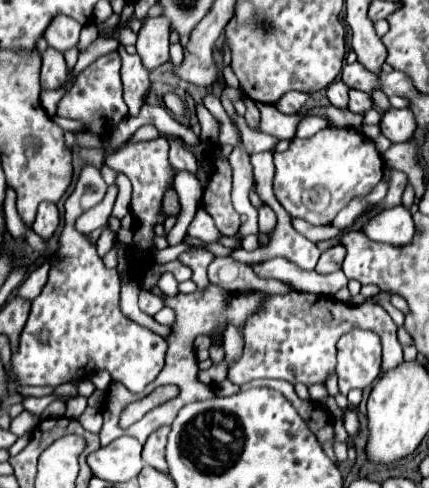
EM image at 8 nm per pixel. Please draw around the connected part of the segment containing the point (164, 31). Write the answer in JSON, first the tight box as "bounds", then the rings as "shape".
{"bounds":[137,16,171,70],"shape":[[[167,16],[145,18],[137,34],[137,54],[141,56],[147,70],[155,70],[169,60],[169,34],[171,22]]]}

